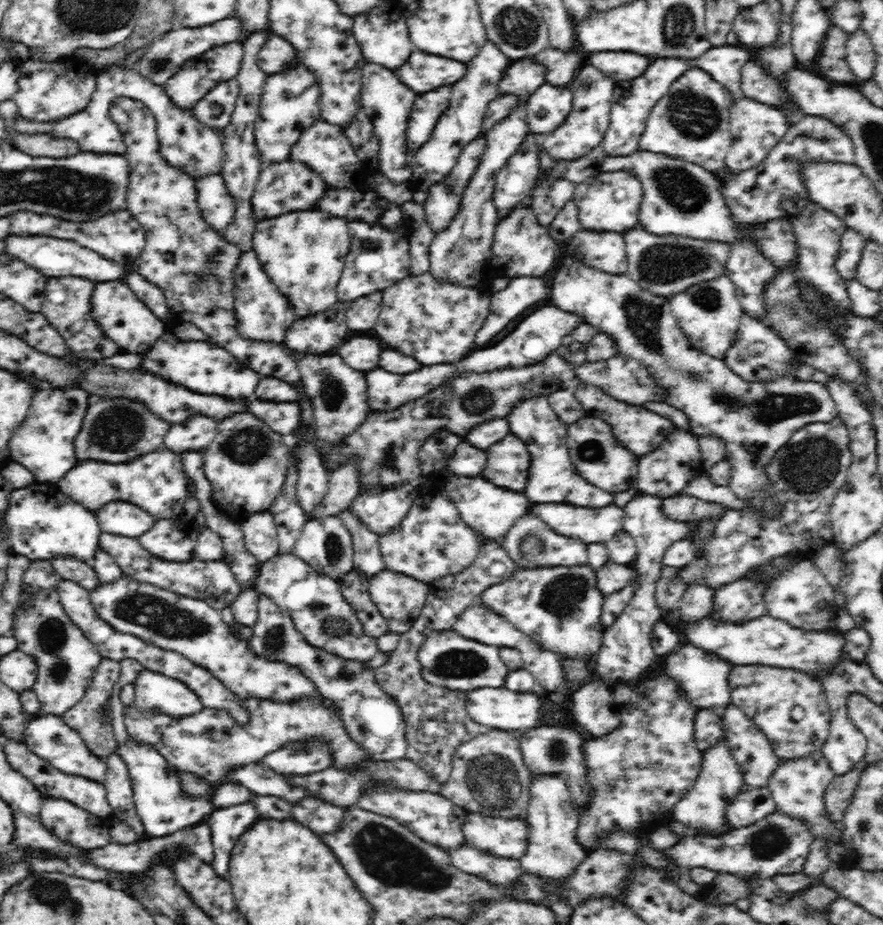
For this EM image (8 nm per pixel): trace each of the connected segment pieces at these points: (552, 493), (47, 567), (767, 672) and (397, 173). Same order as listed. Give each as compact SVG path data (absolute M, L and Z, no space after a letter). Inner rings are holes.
M532 397L522 401L508 414L505 419L510 432L520 436L530 452L530 474L523 494L531 504L569 503L578 507L606 507L614 504L612 493L602 488L594 488L586 482L577 468L572 466L568 456L567 430L569 424L562 421L548 404L547 397Z
M30 561L22 576L21 586L34 589L36 597L26 612L16 618L12 635L17 640L17 649L30 655L37 666L33 691L37 694L39 708L44 715L61 717L86 694L94 668L103 656L84 636L84 633L67 616L59 601L59 583L62 579L48 561Z
M733 665L729 674L731 703L742 710L748 719L752 719L766 735L773 745L773 750L782 762L787 759L799 758L802 755L814 754L828 738L830 708L826 701L828 696L822 688L821 682L801 670L778 669L766 665ZM800 706L804 710L804 718L800 721L792 720L792 710Z
M367 62L362 66L360 81L361 106L370 117L374 134L379 140L380 172L396 185L408 182L413 173L413 155L407 142L407 128L411 108L418 94L403 85L395 76L394 71L373 62Z

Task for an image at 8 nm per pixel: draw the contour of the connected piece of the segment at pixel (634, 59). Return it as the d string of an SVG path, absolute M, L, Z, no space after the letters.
M597 52L589 56L590 64L601 70L608 78L616 81L632 80L644 74L650 60L638 54L618 52Z

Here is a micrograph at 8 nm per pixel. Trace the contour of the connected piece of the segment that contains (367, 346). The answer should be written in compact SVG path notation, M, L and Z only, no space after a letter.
M370 334L370 338L354 336L352 340L343 342L335 353L340 355L342 360L354 370L367 373L379 366L380 350L383 347L384 344L380 344L379 339L372 338L372 334Z

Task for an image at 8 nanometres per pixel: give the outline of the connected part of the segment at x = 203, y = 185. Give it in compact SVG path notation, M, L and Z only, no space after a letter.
M212 173L195 181L197 203L201 207L202 218L221 232L234 218L235 204L226 188L221 174Z

